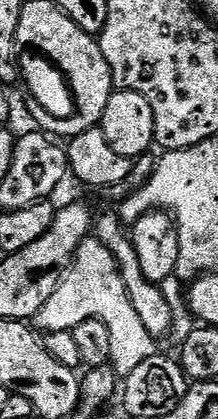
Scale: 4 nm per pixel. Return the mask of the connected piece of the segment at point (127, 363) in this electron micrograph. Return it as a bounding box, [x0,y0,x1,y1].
[34,236,158,380]

